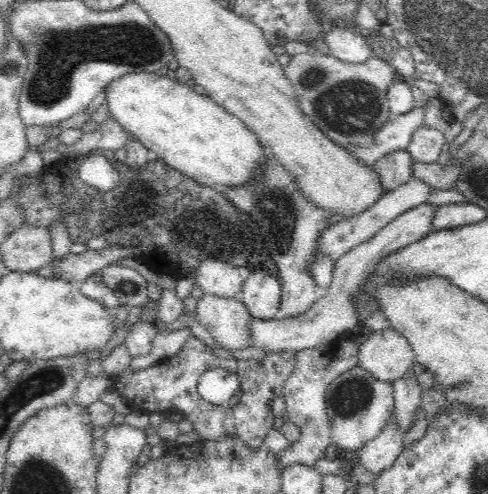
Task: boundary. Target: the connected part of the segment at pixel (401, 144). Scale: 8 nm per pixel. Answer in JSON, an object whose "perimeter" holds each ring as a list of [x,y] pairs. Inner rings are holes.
{"perimeter":[[[413,108],[405,115],[392,115],[387,124],[377,132],[375,146],[373,148],[358,148],[348,146],[361,162],[374,165],[381,157],[395,153],[396,151],[406,150],[413,142],[413,136],[419,132],[419,128],[424,125],[424,110]]]}

